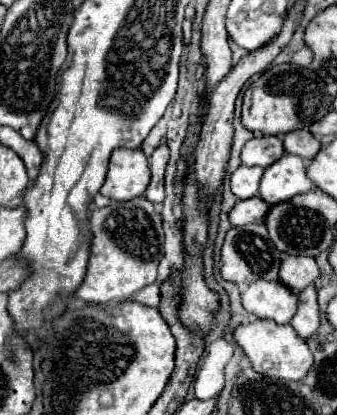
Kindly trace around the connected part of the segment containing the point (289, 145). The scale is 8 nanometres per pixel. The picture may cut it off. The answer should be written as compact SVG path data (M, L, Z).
M297 129L293 133L285 133L283 147L285 153L293 153L303 157L305 161L311 161L311 157L315 157L317 151L321 149L321 143L307 129Z

